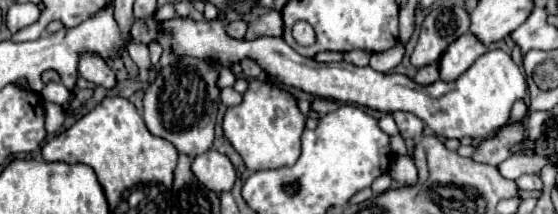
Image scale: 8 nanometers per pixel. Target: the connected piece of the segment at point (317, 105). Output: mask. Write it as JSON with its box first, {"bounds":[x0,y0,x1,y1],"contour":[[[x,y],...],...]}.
{"bounds":[311,98,337,114],"contour":[[[315,98],[311,102],[311,110],[313,112],[319,112],[319,114],[327,114],[327,112],[333,112],[337,108],[337,102],[333,100],[325,100],[325,98]]]}

